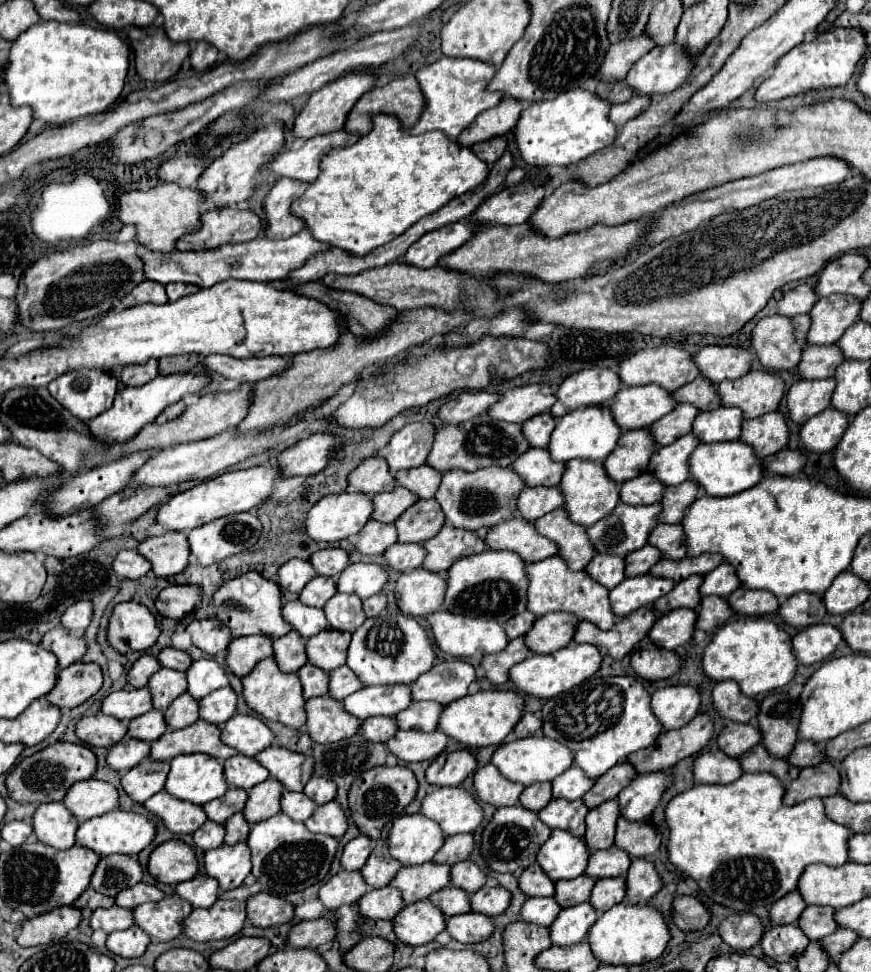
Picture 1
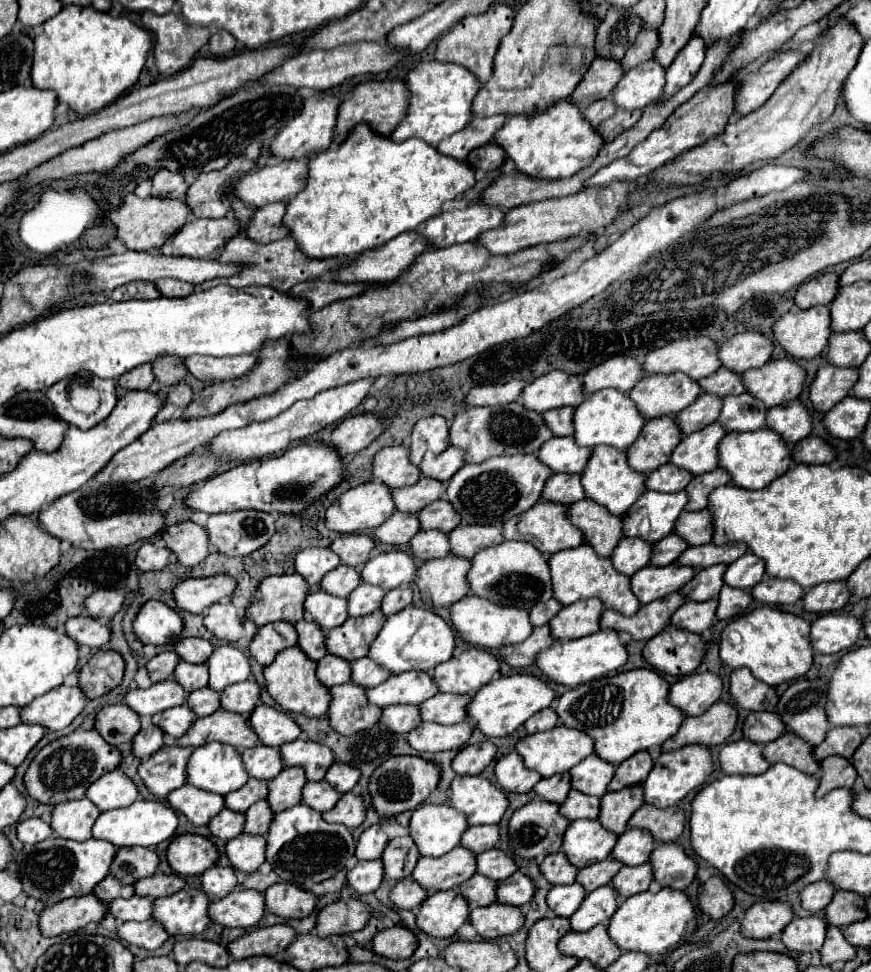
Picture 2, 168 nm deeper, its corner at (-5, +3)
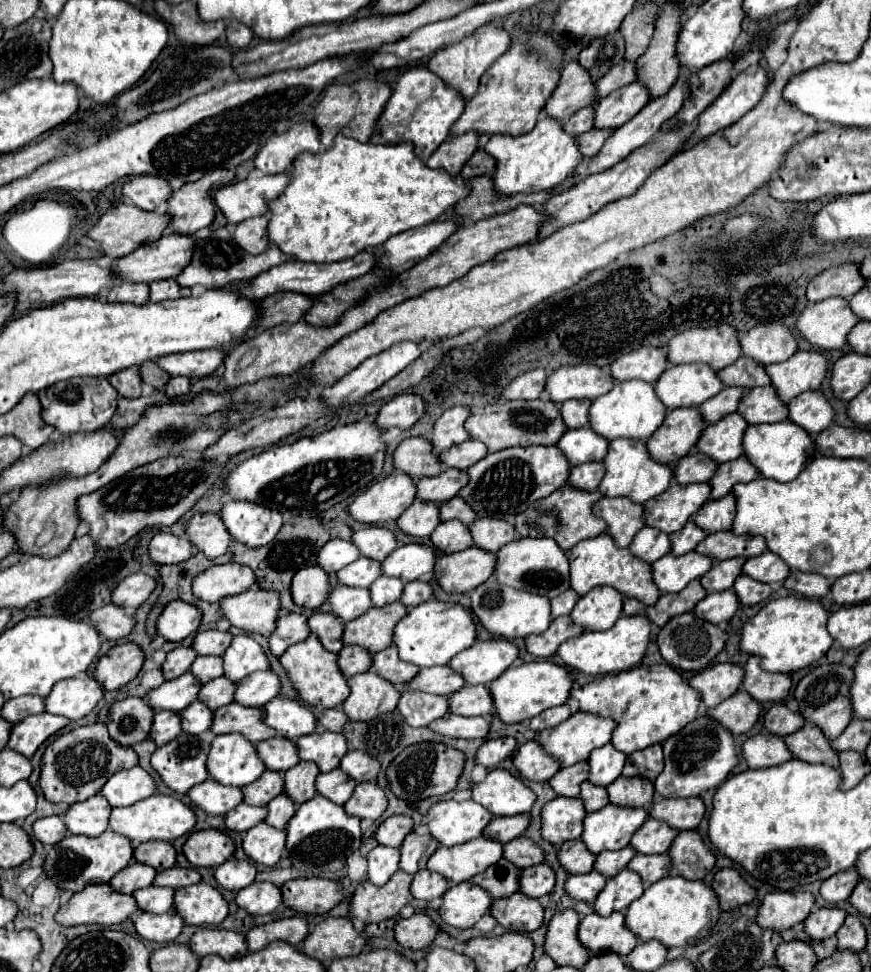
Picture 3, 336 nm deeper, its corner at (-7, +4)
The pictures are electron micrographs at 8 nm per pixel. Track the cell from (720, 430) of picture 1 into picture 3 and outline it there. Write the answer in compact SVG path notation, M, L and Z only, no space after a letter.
M755 387L747 389L739 401L737 413L749 423L749 425L759 425L759 423L777 423L787 419L785 403L777 401L777 395L773 393L771 387Z

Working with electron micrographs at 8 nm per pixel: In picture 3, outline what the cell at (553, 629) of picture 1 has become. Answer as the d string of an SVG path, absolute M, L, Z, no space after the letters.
M609 587L591 589L571 611L571 621L585 631L605 631L621 617L623 597Z

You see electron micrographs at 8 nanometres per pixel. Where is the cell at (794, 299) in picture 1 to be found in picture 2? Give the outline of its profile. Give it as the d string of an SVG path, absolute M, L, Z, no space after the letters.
M833 272L819 274L819 276L811 278L811 282L805 282L803 286L799 286L795 304L803 310L817 306L817 304L831 304L835 300L835 294L839 292L839 288L841 288L839 274L833 274Z

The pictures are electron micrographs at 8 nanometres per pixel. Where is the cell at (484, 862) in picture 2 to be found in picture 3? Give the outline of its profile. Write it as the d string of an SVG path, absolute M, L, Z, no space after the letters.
M519 837L519 839L513 839L503 845L503 859L513 863L517 869L525 869L525 867L541 863L543 853L533 841Z

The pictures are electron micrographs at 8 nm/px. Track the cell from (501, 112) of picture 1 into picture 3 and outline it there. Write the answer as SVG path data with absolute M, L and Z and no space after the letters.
M469 131L469 133L445 139L425 163L429 163L429 167L445 169L449 175L459 175L467 159L477 149L479 135L481 133L477 131Z

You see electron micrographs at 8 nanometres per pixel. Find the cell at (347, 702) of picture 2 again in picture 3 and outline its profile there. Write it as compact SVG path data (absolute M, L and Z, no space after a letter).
M373 671L355 675L347 679L351 695L343 703L343 711L351 721L371 721L383 713L389 713L397 707L401 693L377 677Z

